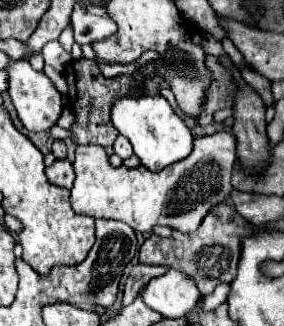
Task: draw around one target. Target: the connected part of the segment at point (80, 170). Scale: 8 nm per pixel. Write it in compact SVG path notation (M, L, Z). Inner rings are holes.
M220 131L214 135L198 137L194 151L182 161L162 171L148 171L146 167L112 167L108 155L98 145L76 145L74 159L74 187L70 191L70 203L76 213L90 217L120 219L138 233L152 231L154 225L168 225L182 233L198 229L206 211L228 199L232 185L232 165L236 161L236 139L232 133ZM196 171L196 181L194 181Z

